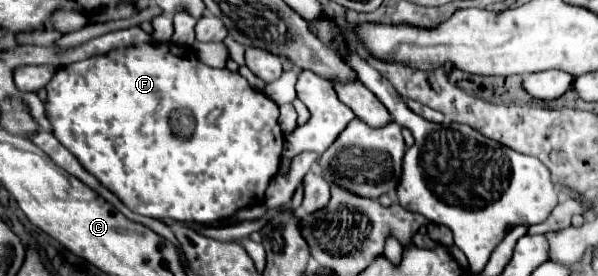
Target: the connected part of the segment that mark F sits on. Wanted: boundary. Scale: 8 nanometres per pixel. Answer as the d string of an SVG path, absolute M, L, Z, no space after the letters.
M138 43L132 47L124 47L124 49L112 49L104 55L94 55L88 57L84 61L72 63L68 67L60 67L54 77L50 79L50 83L46 85L48 91L48 101L46 101L46 113L52 121L54 127L54 135L56 139L68 149L72 151L78 161L104 185L108 187L112 193L116 193L120 197L120 201L132 209L134 213L146 215L146 217L154 217L154 219L174 219L180 223L212 223L212 221L220 221L226 217L232 217L236 211L254 205L254 203L262 203L264 199L264 191L270 183L270 179L278 173L280 167L280 155L282 155L282 147L284 147L284 133L278 125L278 105L268 99L264 93L254 91L248 81L240 75L240 73L232 73L228 69L212 69L208 65L204 65L192 47L188 45L176 45L176 43Z

